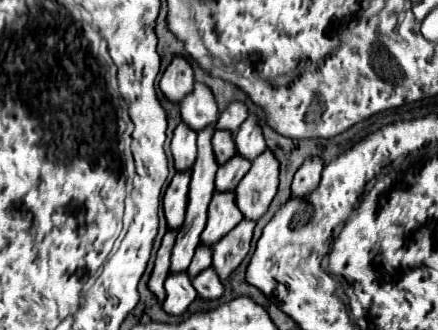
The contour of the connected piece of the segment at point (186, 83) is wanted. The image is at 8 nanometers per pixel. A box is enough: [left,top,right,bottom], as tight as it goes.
[159,54,193,102]

